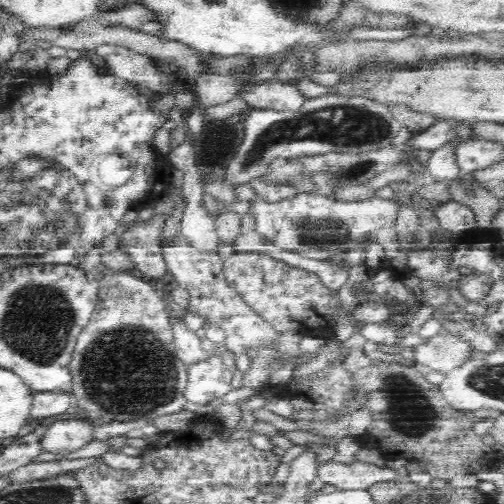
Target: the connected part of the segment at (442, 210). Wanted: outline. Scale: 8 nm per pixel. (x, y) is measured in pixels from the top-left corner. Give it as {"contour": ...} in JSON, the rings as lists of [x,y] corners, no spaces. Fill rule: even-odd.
{"contour":[[[442,203],[434,211],[440,226],[452,232],[454,236],[471,231],[480,225],[474,212],[461,203]]]}

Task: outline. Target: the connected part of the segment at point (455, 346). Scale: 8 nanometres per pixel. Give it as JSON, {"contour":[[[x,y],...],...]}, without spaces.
{"contour":[[[443,328],[438,335],[413,348],[418,368],[445,374],[464,364],[470,357],[470,344]]]}

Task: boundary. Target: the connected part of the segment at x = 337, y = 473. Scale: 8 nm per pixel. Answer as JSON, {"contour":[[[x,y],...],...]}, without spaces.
{"contour":[[[330,457],[318,459],[316,475],[325,484],[336,486],[338,489],[360,489],[366,491],[378,482],[398,482],[403,472],[374,464],[355,461],[352,464],[333,462]]]}

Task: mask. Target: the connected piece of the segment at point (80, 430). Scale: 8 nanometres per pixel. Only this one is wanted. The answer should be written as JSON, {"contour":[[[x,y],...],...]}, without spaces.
{"contour":[[[65,417],[55,420],[41,436],[39,446],[42,452],[68,455],[82,449],[92,441],[93,429],[87,420]]]}

